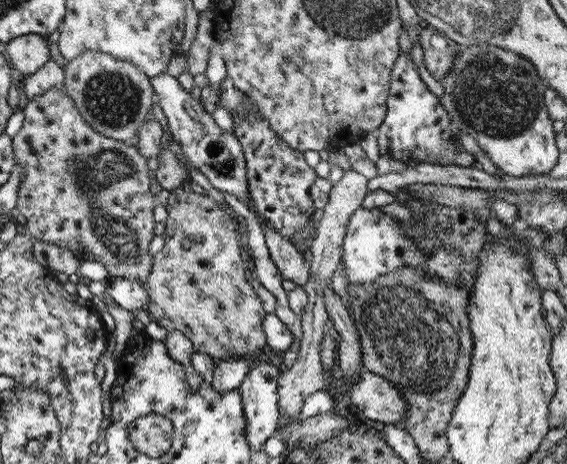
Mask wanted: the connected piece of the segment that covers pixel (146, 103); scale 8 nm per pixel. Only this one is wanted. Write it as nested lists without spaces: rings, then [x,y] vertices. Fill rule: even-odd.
[[[85,50],[65,64],[62,87],[73,101],[79,116],[95,132],[126,141],[137,132],[151,109],[152,88],[148,77],[130,62],[117,60],[110,54]]]

